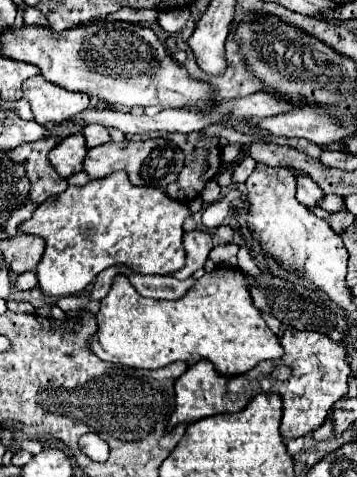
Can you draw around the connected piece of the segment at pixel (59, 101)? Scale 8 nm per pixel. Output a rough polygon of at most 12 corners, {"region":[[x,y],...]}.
{"region":[[41,75],[23,83],[35,121],[71,119],[91,103]]}

